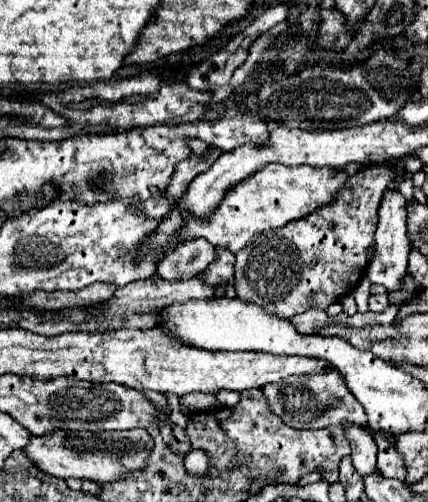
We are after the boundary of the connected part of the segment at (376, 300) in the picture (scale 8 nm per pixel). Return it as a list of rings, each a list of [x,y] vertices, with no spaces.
[[[381,293],[381,295],[371,295],[369,297],[369,311],[373,313],[381,313],[389,307],[389,301],[387,301],[387,293]]]

